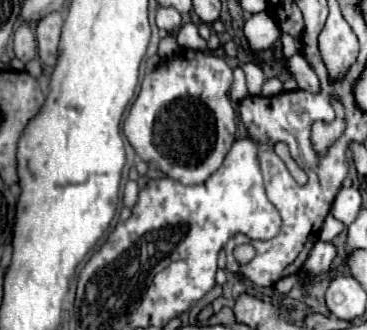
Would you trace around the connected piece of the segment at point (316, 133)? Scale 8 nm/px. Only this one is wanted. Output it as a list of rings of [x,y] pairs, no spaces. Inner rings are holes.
[[[333,98],[331,104],[335,110],[335,120],[329,124],[317,122],[311,130],[311,144],[317,154],[325,154],[339,140],[339,136],[343,134],[343,128],[345,128],[345,106],[341,104],[339,98]]]

